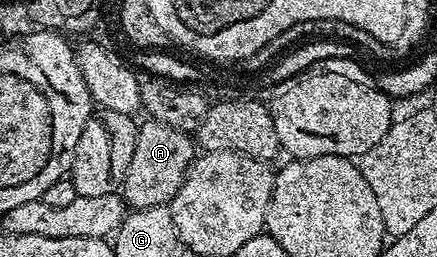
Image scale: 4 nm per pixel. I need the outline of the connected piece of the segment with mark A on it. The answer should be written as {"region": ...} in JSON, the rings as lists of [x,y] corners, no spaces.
{"region":[[[146,118],[144,122],[137,128],[135,153],[131,153],[131,166],[127,168],[127,177],[119,192],[135,211],[168,205],[175,193],[179,193],[195,158],[195,139],[190,132],[163,125],[151,118]]]}

